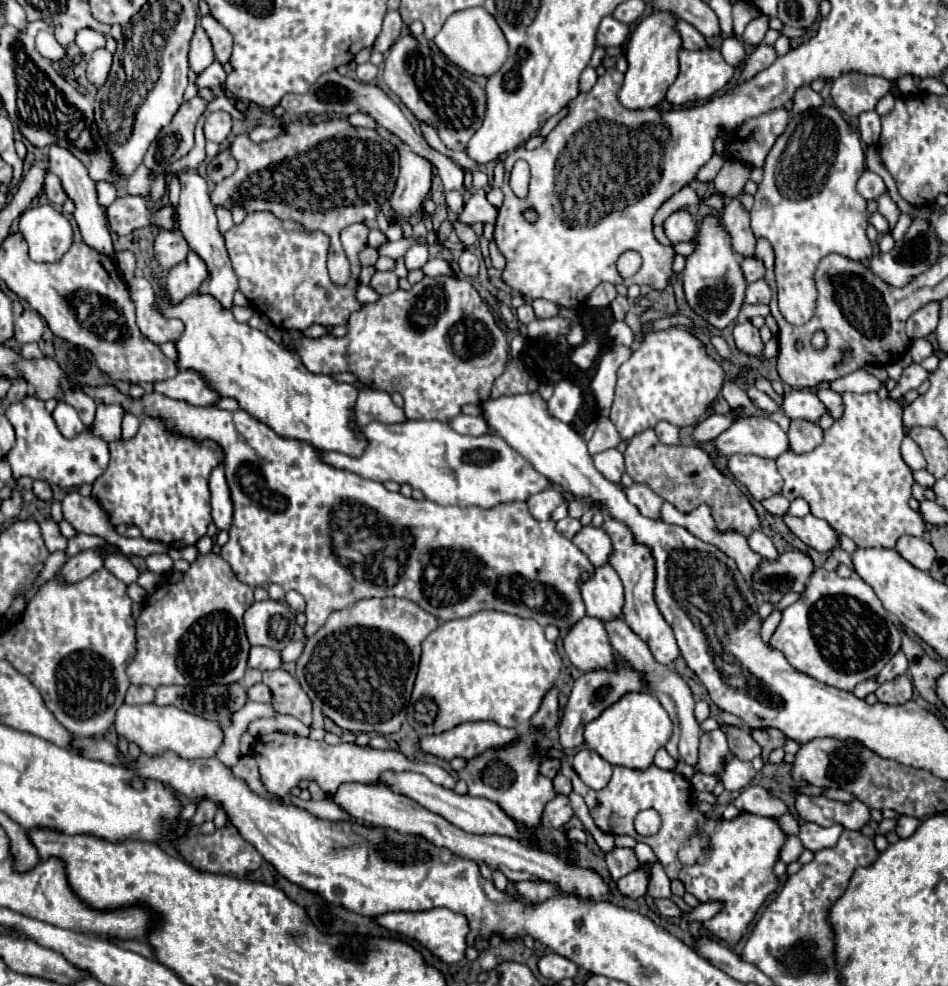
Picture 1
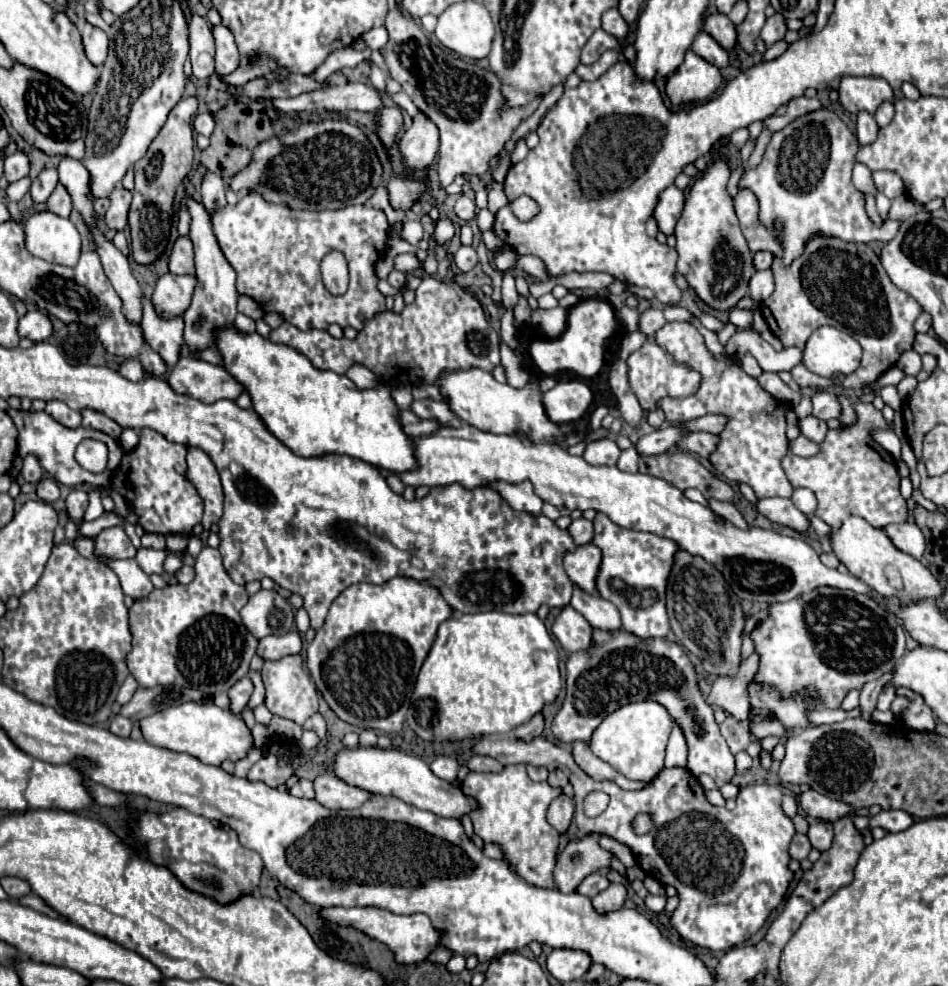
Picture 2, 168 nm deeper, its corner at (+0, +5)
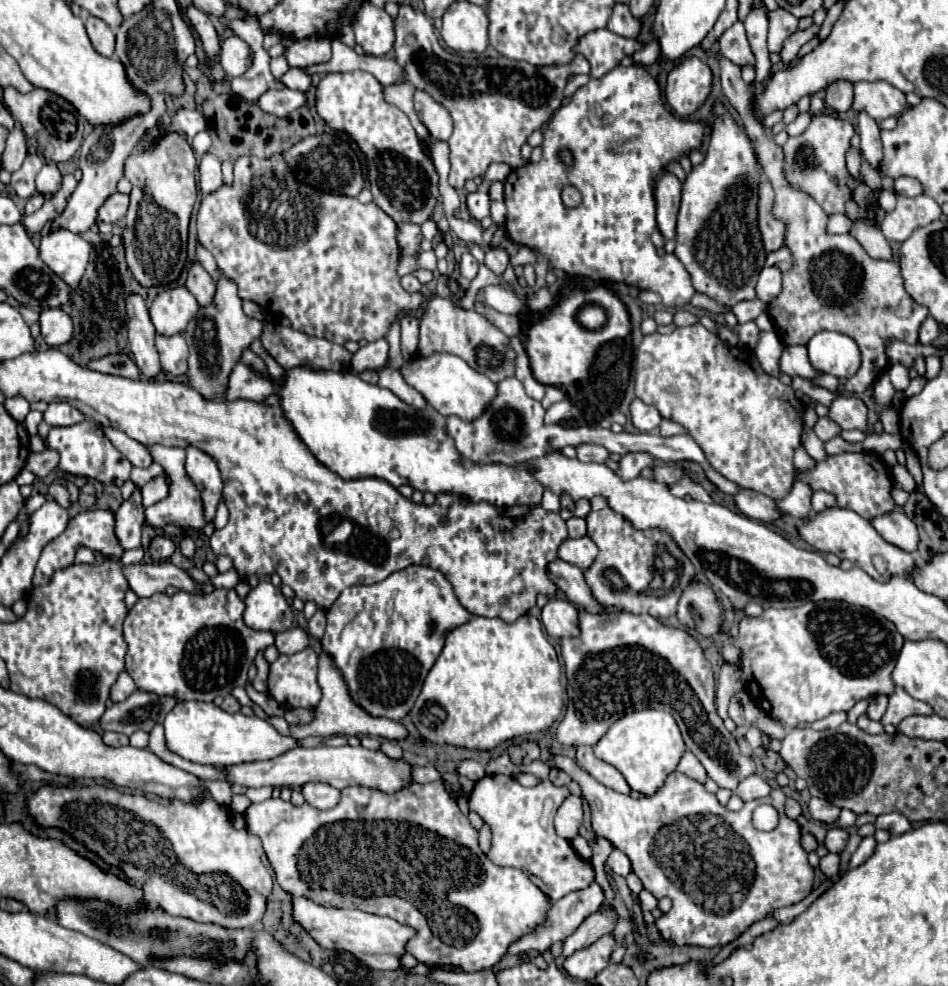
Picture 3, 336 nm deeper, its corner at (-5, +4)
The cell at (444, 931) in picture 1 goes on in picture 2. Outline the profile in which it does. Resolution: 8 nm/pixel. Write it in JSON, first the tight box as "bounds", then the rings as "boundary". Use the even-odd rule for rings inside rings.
{"bounds":[319,906,441,964],"boundary":[[[335,906],[335,908],[319,910],[319,916],[323,916],[323,920],[327,920],[335,926],[355,928],[355,930],[363,932],[365,936],[369,936],[371,940],[385,944],[393,952],[393,958],[395,958],[397,964],[423,962],[429,956],[429,952],[439,946],[439,940],[441,940],[441,932],[437,932],[431,926],[431,920],[425,914],[397,916],[397,914],[393,914],[389,910],[381,910],[381,908],[343,908],[343,906]]]}

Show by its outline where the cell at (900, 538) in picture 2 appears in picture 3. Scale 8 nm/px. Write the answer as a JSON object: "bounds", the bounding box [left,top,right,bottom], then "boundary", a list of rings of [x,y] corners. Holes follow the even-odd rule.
{"bounds":[872,511,920,553],"boundary":[[[896,511],[896,513],[888,513],[884,517],[876,517],[876,521],[872,521],[872,525],[888,543],[892,543],[908,553],[918,551],[918,545],[920,545],[918,529],[916,529],[914,521],[910,521],[904,513]]]}

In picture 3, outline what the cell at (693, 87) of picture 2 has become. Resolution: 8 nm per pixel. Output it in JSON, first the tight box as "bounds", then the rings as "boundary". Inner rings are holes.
{"bounds":[666,57,712,115],"boundary":[[[698,57],[682,59],[668,75],[666,101],[682,115],[692,115],[712,93],[712,71]]]}

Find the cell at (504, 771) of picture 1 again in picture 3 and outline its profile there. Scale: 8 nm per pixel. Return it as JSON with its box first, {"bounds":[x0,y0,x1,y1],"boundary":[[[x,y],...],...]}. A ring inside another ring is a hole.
{"bounds":[468,775,594,895],"boundary":[[[486,775],[476,781],[468,797],[468,807],[470,811],[478,813],[492,831],[488,859],[496,865],[516,867],[528,875],[536,875],[564,895],[588,887],[594,881],[590,861],[578,857],[572,845],[554,831],[556,809],[568,795],[568,787],[556,787],[548,779],[540,781],[536,787],[524,787],[508,775]]]}

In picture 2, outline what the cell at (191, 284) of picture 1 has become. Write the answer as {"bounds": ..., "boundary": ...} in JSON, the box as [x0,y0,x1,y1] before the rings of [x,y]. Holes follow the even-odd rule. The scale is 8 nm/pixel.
{"bounds":[151,272,197,320],"boundary":[[[171,272],[161,276],[151,296],[151,302],[155,304],[155,312],[159,312],[163,320],[181,316],[191,304],[195,284],[197,284],[195,276],[177,276]]]}

